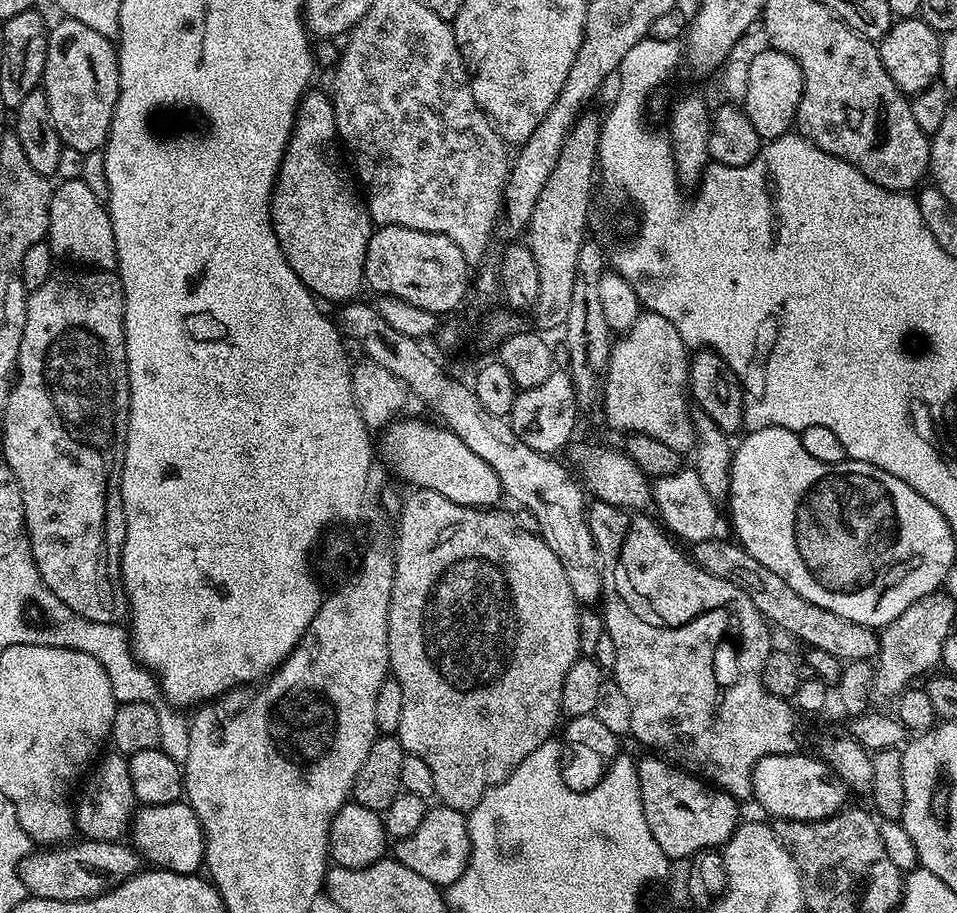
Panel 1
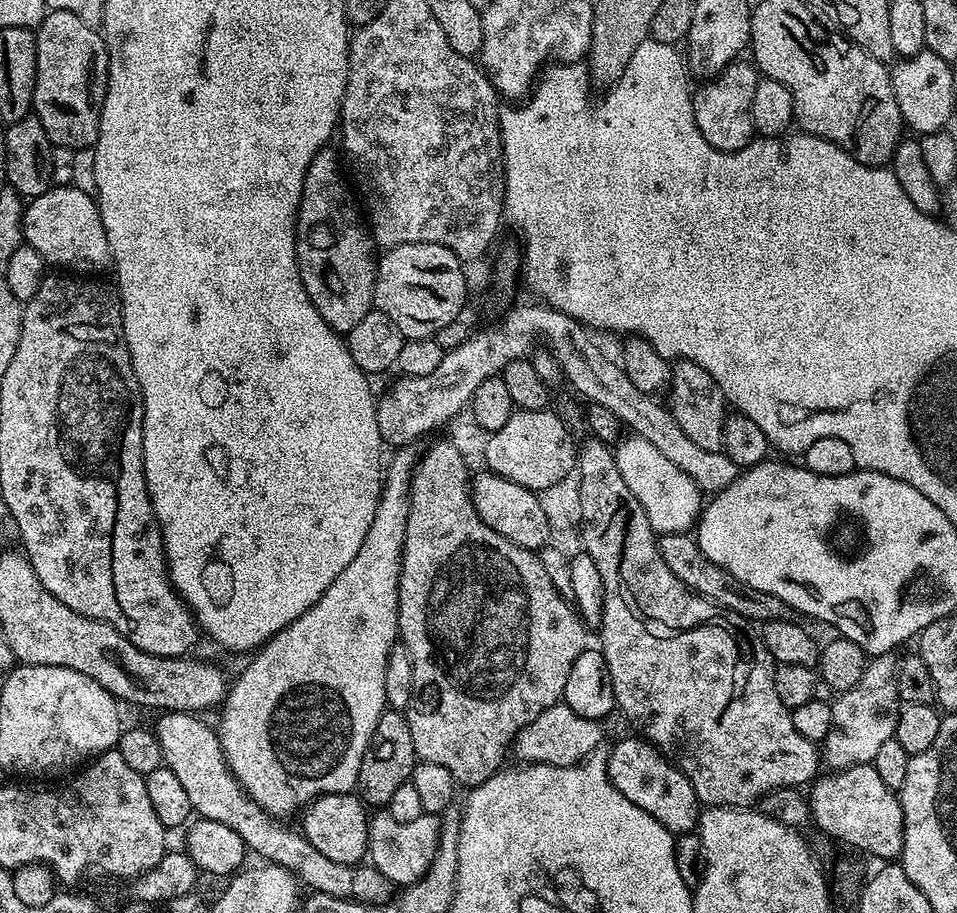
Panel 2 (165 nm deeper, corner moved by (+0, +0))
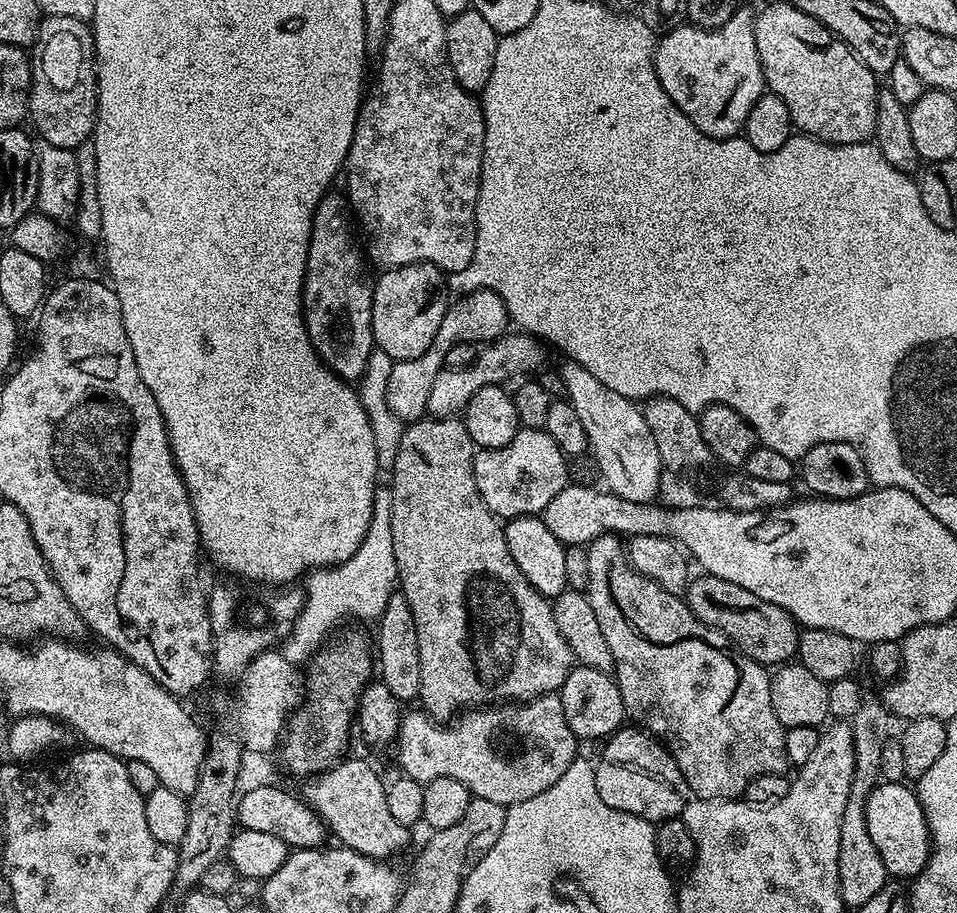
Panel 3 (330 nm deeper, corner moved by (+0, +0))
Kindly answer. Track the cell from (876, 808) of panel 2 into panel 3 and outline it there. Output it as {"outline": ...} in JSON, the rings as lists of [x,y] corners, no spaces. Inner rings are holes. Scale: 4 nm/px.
{"outline":[[[881,782],[868,795],[868,801],[864,803],[864,813],[866,830],[870,830],[870,838],[874,838],[874,846],[878,846],[882,862],[886,862],[889,877],[915,878],[926,866],[930,851],[928,823],[915,791],[904,782],[899,784]]]}

